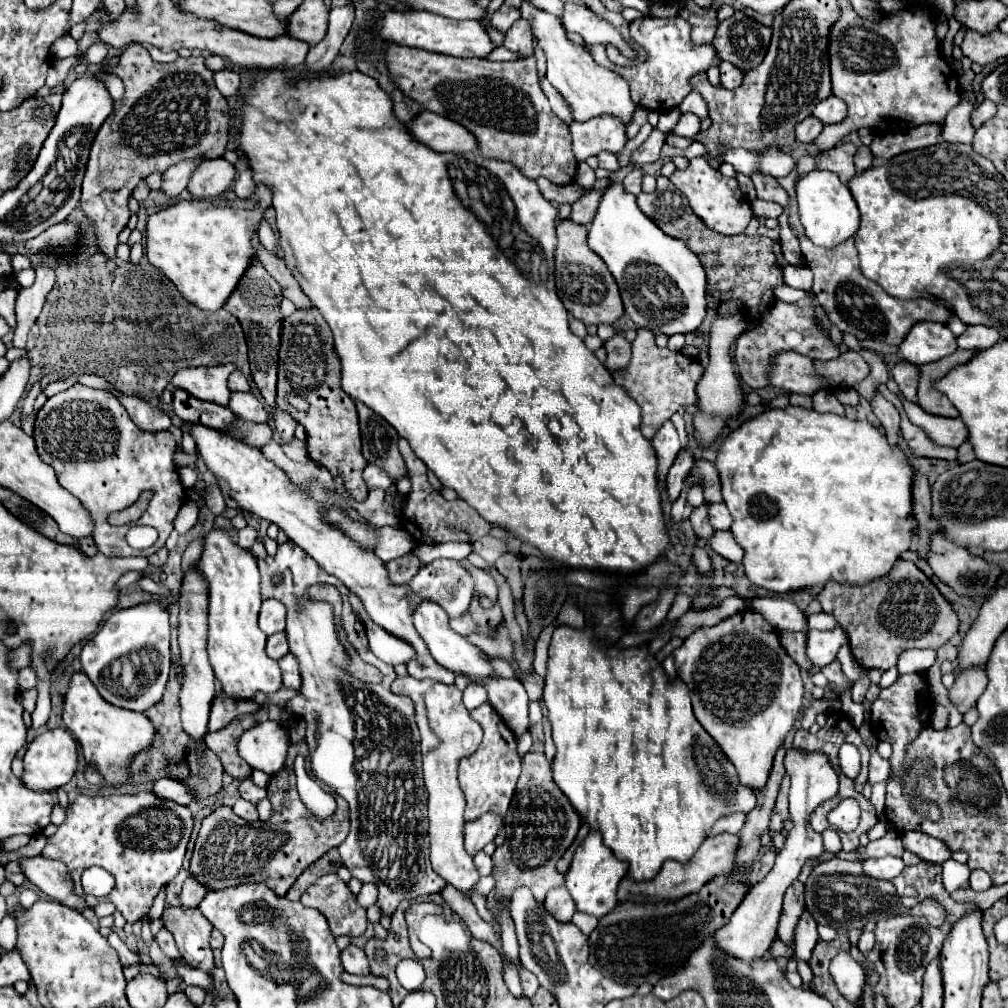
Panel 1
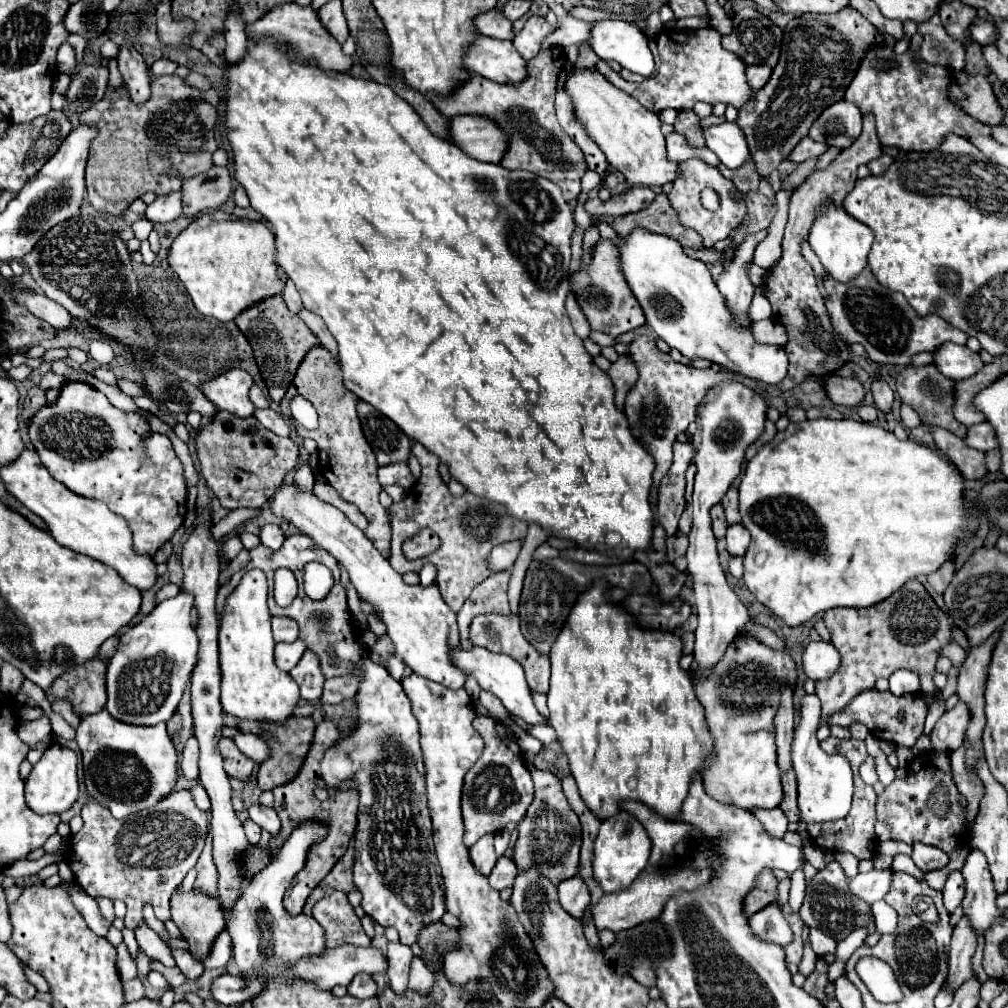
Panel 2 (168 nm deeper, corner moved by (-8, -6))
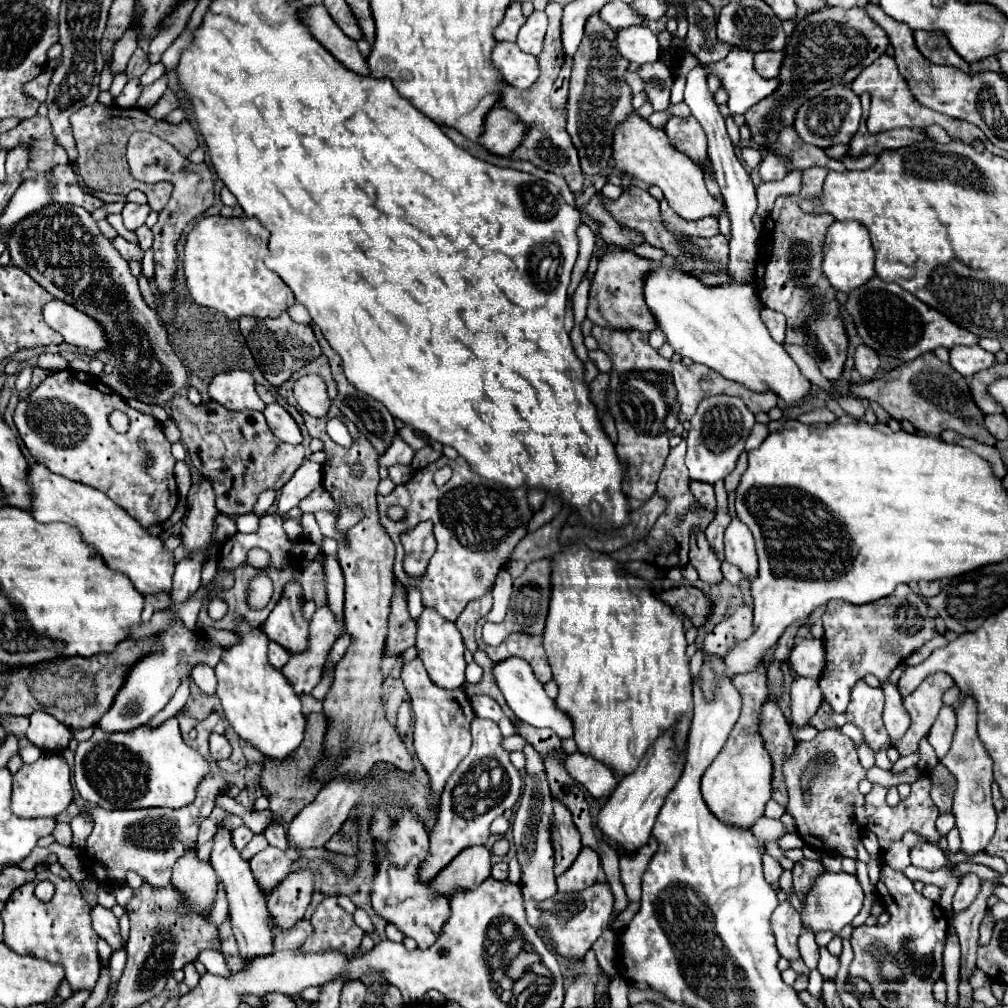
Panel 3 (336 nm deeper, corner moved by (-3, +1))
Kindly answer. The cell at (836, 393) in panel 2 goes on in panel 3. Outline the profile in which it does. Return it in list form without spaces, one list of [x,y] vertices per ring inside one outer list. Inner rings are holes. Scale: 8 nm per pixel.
[[[924,353],[918,359],[892,369],[882,379],[850,383],[848,393],[856,399],[880,403],[894,419],[908,419],[918,431],[924,431],[932,437],[938,437],[938,433],[942,433],[944,429],[952,429],[980,443],[996,443],[996,439],[988,435],[988,431],[984,431],[984,413],[980,413],[974,405],[966,379],[960,377],[960,373],[950,367],[950,363],[942,363],[934,353]]]

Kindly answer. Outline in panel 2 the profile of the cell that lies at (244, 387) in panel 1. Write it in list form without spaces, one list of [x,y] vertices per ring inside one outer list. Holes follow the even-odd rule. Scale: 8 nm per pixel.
[[[253,386],[253,388],[251,388],[249,398],[251,398],[251,402],[253,402],[257,408],[269,408],[269,398],[265,398],[265,394],[261,392],[259,386]]]

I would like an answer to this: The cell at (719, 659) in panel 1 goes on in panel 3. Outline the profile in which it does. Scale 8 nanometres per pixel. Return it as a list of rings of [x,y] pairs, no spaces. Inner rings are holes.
[[[758,663],[750,673],[734,675],[732,683],[742,697],[742,713],[726,745],[702,775],[702,797],[716,817],[732,825],[752,825],[764,815],[764,807],[772,799],[772,761],[764,747],[764,739],[758,733],[760,711],[768,697],[766,665]]]

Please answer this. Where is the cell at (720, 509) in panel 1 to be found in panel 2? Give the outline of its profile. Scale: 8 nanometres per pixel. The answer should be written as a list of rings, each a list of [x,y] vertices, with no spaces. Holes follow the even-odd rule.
[[[735,524],[727,528],[727,552],[731,556],[745,556],[749,542],[751,542],[751,534],[749,530],[745,530],[745,526]]]

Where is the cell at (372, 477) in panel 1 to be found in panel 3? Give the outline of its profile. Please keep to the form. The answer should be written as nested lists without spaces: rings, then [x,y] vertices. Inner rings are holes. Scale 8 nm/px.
[[[396,437],[392,441],[390,449],[384,455],[380,455],[378,463],[380,463],[380,467],[386,467],[388,469],[392,465],[410,465],[412,463],[412,457],[414,457],[414,451],[400,437]]]

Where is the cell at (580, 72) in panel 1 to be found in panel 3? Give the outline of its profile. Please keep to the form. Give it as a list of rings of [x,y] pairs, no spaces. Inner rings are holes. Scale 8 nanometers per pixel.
[[[632,111],[616,129],[614,129],[614,139],[612,139],[612,159],[614,167],[620,173],[628,173],[630,177],[636,177],[644,183],[658,185],[666,197],[666,201],[672,205],[672,209],[688,219],[696,221],[708,215],[718,217],[722,211],[722,203],[714,199],[706,185],[704,185],[704,173],[700,173],[700,167],[692,163],[686,155],[676,151],[670,143],[668,137],[662,129],[656,129],[648,123],[648,119],[640,117],[636,111]]]

